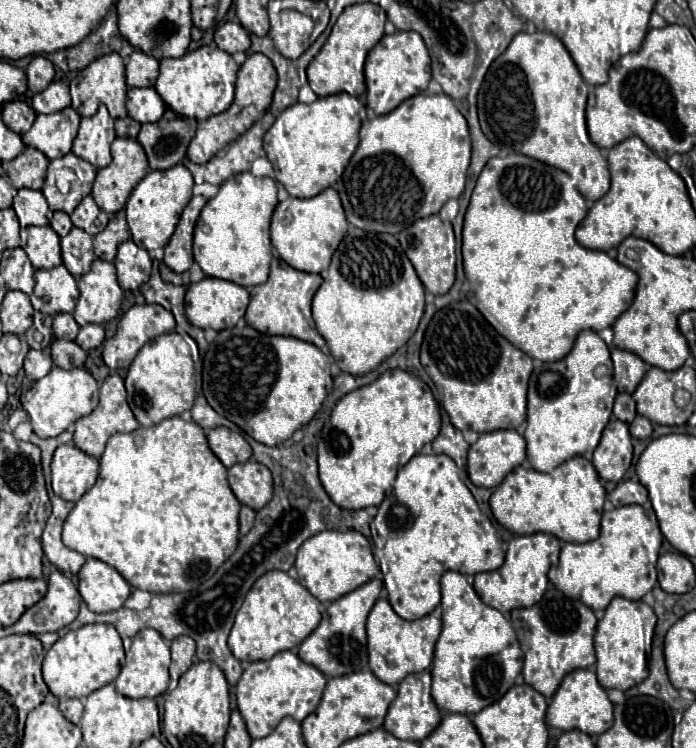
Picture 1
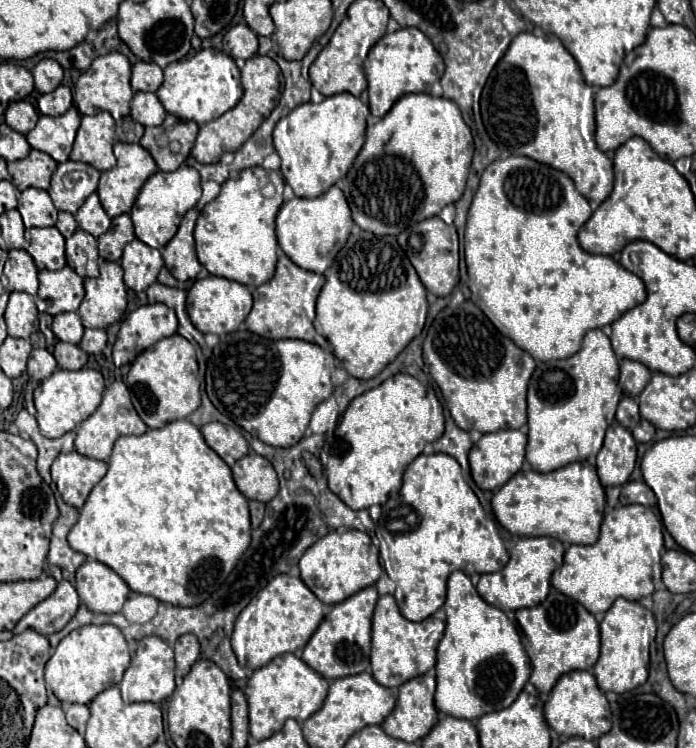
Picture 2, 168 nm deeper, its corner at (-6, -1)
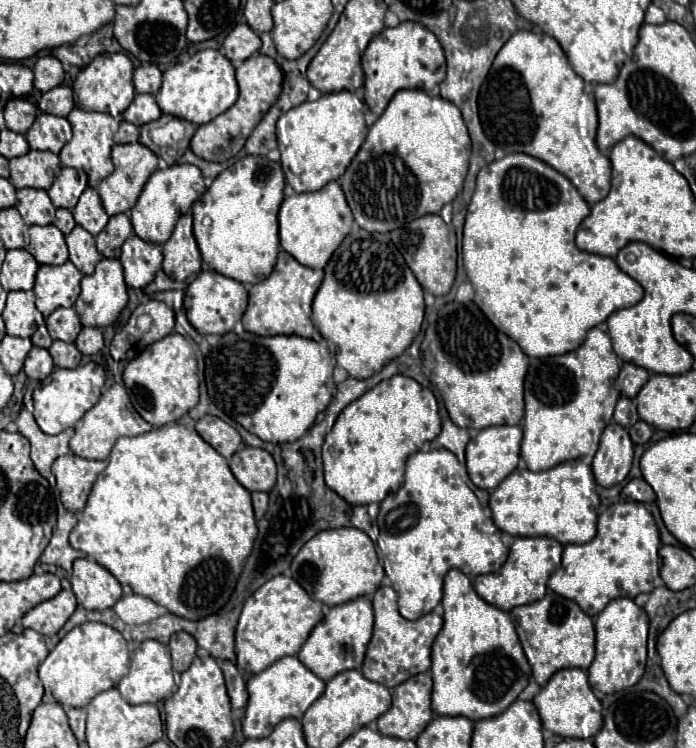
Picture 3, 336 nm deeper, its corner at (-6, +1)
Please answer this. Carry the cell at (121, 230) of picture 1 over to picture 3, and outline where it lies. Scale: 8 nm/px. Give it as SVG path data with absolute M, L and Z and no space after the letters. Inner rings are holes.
M125 213L113 215L105 225L105 229L97 235L97 251L103 257L117 259L121 255L121 245L125 239L129 239L129 235L133 235L129 217Z

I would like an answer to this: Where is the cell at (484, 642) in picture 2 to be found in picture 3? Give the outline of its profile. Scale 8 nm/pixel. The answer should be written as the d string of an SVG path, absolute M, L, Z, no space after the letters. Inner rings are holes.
M459 569L445 575L443 607L443 629L431 647L433 711L437 715L461 715L471 721L501 715L529 685L531 677L531 667L509 613L485 603Z

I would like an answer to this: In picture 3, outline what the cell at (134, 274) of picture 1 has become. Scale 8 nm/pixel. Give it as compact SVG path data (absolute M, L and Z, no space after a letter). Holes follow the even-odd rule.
M131 235L123 243L123 253L119 261L125 269L125 283L135 289L145 289L155 279L155 273L161 269L161 245L147 243L137 235Z

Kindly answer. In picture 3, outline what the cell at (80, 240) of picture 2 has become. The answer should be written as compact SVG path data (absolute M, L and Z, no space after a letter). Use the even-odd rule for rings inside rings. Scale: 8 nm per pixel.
M77 225L65 239L69 247L69 261L83 275L91 275L95 271L97 261L101 259L101 253L95 247L95 237L89 231L85 231L81 225Z

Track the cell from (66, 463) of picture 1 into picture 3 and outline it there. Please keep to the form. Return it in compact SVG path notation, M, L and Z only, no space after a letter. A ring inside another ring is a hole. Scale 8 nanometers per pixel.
M73 453L63 455L53 463L53 475L57 477L57 487L61 491L61 501L67 511L81 513L93 481L105 469L105 461L89 461Z

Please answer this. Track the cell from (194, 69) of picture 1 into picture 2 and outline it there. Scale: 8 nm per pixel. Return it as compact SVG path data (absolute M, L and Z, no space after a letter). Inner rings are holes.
M201 49L189 59L171 63L165 69L165 81L157 89L157 97L169 113L187 121L195 121L197 125L209 123L233 109L241 95L241 73L235 65L235 59L217 49Z

